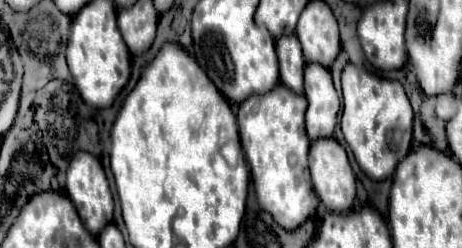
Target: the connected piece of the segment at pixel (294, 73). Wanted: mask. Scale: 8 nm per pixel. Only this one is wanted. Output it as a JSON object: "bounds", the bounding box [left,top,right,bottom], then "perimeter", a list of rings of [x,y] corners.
{"bounds":[276,35,304,93],"perimeter":[[[296,35],[278,37],[276,53],[278,53],[278,63],[280,63],[280,81],[288,85],[292,91],[302,93],[304,55],[300,49],[300,41],[296,41]]]}

